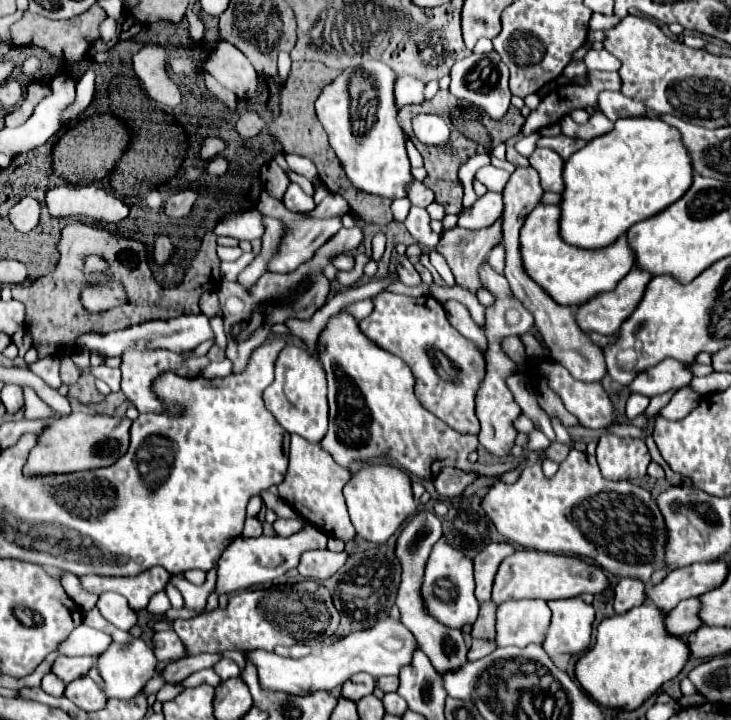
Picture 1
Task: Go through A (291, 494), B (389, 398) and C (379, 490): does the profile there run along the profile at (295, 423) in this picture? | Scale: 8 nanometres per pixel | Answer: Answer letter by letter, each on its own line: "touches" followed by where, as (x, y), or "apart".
A: touches (305, 438)
B: touches (326, 394)
C: apart

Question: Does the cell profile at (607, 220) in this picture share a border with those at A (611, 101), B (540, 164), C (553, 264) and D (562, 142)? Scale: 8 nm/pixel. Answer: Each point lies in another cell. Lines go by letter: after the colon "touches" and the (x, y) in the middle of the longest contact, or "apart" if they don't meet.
A: touches (631, 117)
B: touches (562, 177)
C: touches (577, 246)
D: touches (577, 151)

